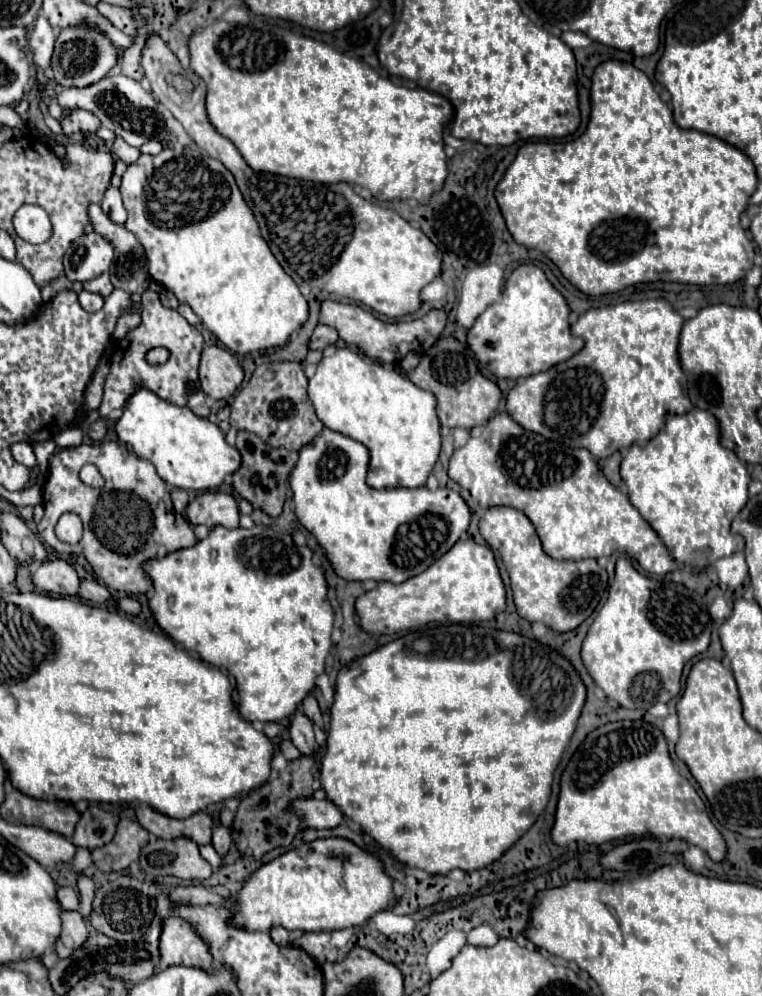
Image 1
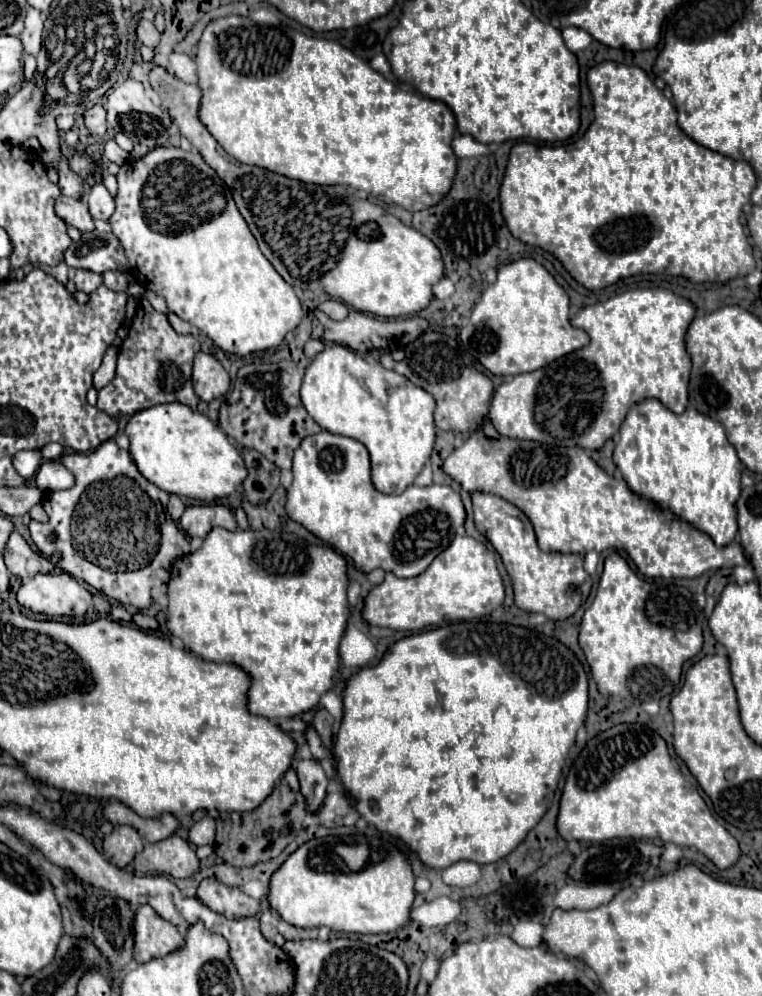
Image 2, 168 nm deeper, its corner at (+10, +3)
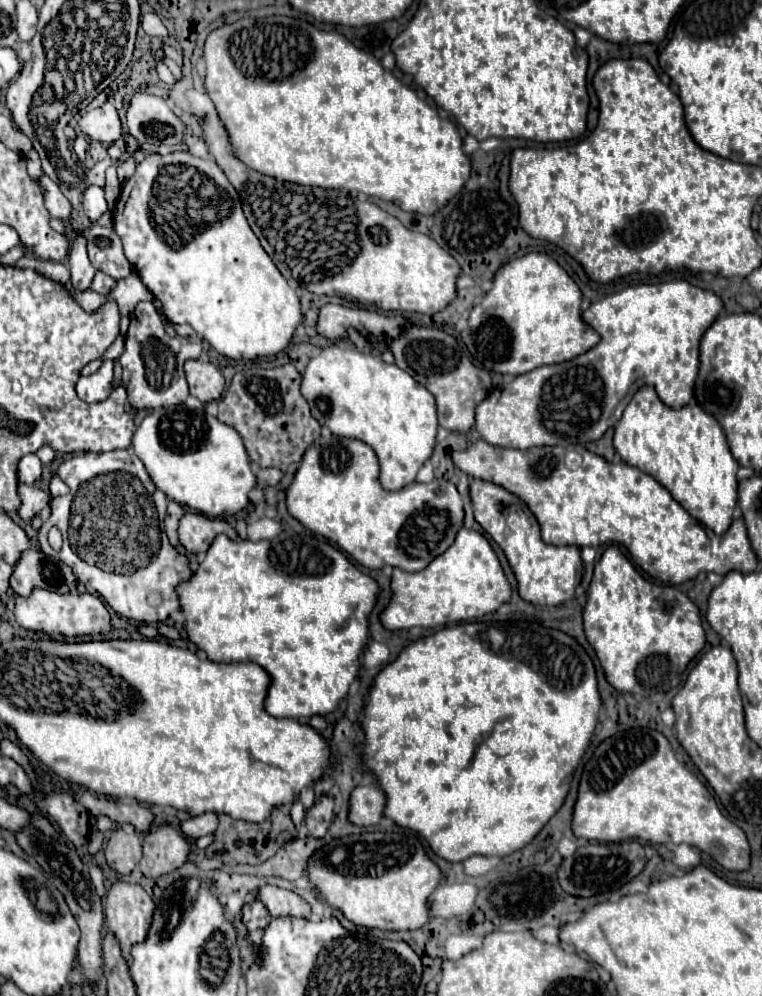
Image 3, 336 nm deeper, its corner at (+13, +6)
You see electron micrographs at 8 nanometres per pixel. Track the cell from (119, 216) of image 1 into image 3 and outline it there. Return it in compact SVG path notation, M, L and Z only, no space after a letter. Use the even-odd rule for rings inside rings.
M89 186L83 194L83 210L91 222L99 220L107 212L107 202L105 202L105 192L99 186Z

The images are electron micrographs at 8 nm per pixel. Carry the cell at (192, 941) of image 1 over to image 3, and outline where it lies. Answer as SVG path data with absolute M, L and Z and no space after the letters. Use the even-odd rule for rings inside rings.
M115 882L105 900L107 928L117 936L123 956L129 958L131 946L147 938L151 928L155 904L149 894L127 882Z

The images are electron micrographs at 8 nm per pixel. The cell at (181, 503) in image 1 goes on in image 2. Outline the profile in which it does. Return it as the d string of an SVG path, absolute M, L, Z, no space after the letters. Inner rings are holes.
M170 495L170 501L168 501L168 513L170 513L170 517L172 517L174 521L178 521L178 519L182 517L184 509L186 509L186 503L184 503L178 495Z

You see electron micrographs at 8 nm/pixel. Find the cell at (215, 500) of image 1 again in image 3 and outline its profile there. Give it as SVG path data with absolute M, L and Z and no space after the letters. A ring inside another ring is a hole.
M187 512L179 520L179 542L187 552L207 552L217 534L227 534L231 540L237 538L235 528L223 518L209 518L205 514Z

